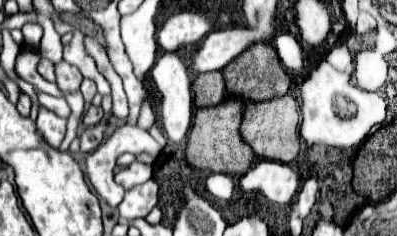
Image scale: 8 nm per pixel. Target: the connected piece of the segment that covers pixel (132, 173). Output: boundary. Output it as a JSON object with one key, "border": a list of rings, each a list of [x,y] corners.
{"border":[[[133,162],[133,164],[129,164],[127,168],[123,168],[123,170],[119,170],[115,174],[115,182],[121,184],[125,190],[129,190],[129,188],[133,188],[137,184],[147,182],[151,178],[151,174],[153,174],[151,166],[147,166],[143,162]]]}

